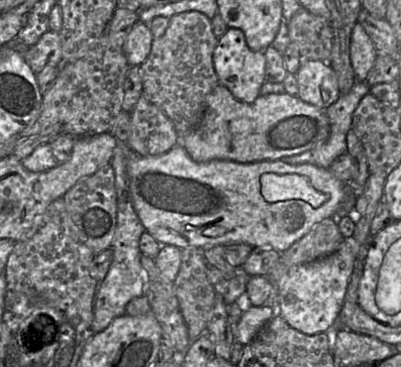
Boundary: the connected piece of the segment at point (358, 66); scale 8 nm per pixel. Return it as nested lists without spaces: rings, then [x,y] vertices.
[[[358,22],[351,31],[349,54],[356,81],[366,81],[377,52],[371,39]]]

